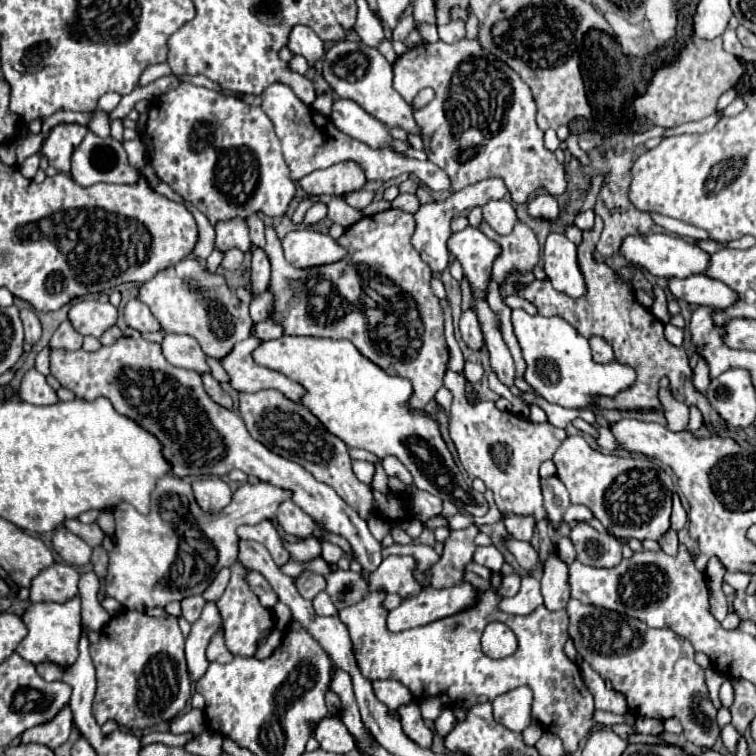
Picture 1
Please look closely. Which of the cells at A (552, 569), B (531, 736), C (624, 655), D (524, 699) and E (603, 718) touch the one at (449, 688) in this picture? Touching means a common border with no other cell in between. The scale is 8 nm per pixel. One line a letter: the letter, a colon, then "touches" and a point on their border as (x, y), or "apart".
A: touches (551, 610)
B: touches (539, 724)
C: touches (568, 624)
D: touches (514, 688)
E: touches (595, 720)

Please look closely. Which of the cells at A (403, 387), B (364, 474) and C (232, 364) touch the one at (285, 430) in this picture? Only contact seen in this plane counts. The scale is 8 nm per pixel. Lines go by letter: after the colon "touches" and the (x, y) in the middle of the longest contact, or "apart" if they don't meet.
A: touches (323, 425)
B: touches (357, 476)
C: touches (272, 388)

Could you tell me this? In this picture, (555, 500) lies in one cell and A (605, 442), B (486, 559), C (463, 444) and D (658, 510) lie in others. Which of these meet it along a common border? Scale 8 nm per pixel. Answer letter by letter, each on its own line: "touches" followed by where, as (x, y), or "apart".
A: apart
B: apart
C: touches (543, 499)
D: touches (565, 487)

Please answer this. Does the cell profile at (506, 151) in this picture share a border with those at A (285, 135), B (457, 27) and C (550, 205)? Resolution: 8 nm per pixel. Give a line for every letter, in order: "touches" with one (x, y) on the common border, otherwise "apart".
A: touches (444, 171)
B: touches (450, 43)
C: touches (540, 192)

